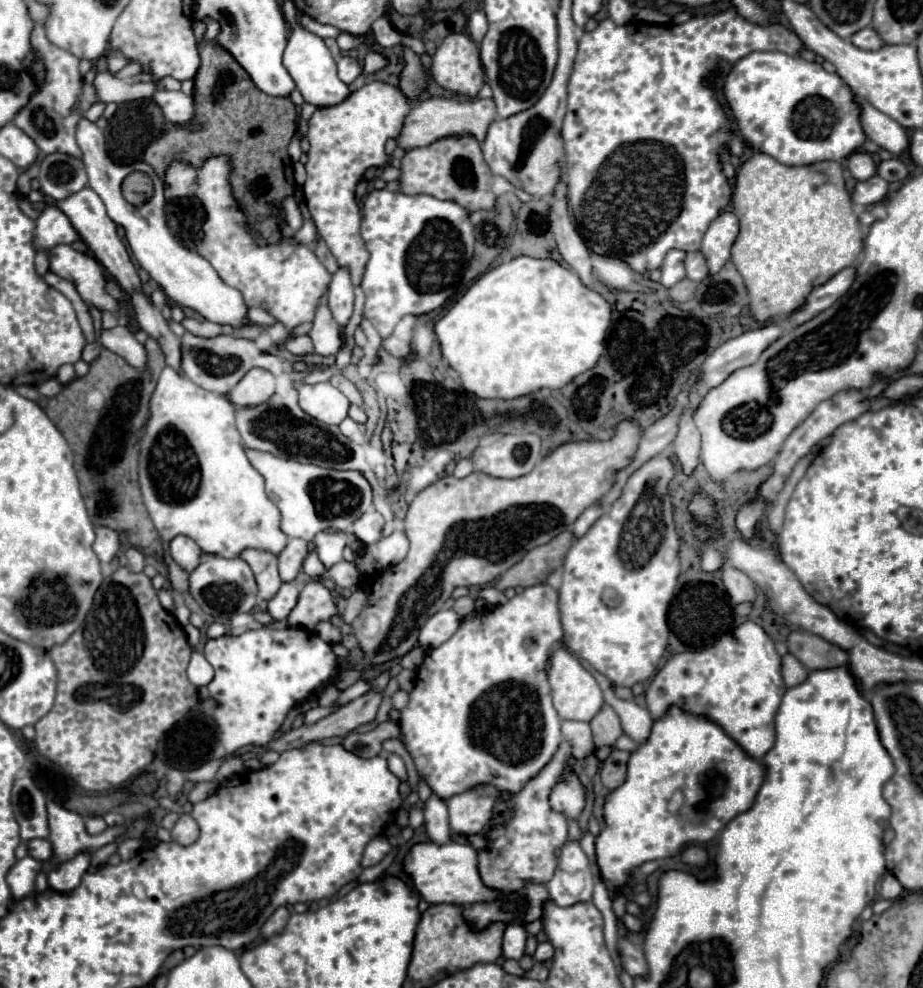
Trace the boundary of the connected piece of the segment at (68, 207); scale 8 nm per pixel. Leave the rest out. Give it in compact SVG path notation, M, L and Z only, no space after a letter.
M83 188L81 192L75 192L73 196L65 198L65 200L59 200L55 202L53 198L45 196L45 202L49 206L57 206L73 224L73 228L77 230L79 238L89 246L89 250L93 252L93 256L97 258L97 262L117 280L117 284L121 286L121 290L131 298L135 292L141 292L143 290L143 284L141 284L141 278L137 274L137 268L123 244L123 240L119 238L117 234L117 228L115 228L115 222L107 216L105 212L105 206L101 202L101 198L91 190L91 188Z

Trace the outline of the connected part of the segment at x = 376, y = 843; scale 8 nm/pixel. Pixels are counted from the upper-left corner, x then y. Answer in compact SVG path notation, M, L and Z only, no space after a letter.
M383 836L373 838L373 840L367 844L367 848L365 848L365 856L363 856L361 866L367 868L367 866L379 864L379 862L385 858L385 854L387 854L389 850L391 850L391 844L389 844Z

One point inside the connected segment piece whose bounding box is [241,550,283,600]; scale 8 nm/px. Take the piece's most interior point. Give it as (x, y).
(264, 565)

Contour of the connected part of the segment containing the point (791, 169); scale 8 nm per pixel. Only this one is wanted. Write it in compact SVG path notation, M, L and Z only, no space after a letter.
M753 154L737 172L735 192L733 192L733 212L737 214L737 218L741 222L741 232L739 232L739 236L737 236L737 240L735 240L733 248L731 248L731 260L733 260L735 268L739 270L739 274L745 280L745 286L747 286L747 292L749 292L749 310L751 310L751 316L757 322L769 322L769 320L773 320L777 316L791 316L795 310L803 308L805 298L811 294L813 288L825 284L837 272L851 266L855 262L855 258L859 256L859 252L861 252L863 238L861 238L861 230L859 230L859 220L857 220L855 212L853 212L851 196L845 190L843 168L841 168L839 162L817 162L817 164L811 164L811 166L783 166L783 164L779 164L777 160L773 160L767 154Z

